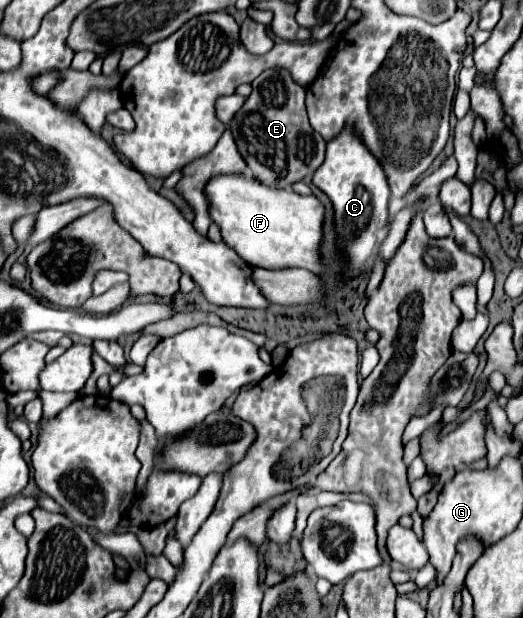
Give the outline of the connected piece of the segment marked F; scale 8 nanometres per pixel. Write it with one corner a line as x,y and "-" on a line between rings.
250,173
220,175
206,187
210,217
220,225
222,239
250,265
260,269
302,267
322,275
320,245
324,239
326,209
314,195
298,195
292,189
276,191
258,183

